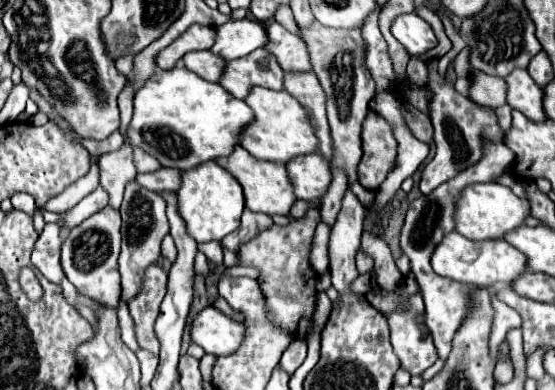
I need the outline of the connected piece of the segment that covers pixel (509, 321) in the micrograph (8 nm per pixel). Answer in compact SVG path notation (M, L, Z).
M489 287L489 293L493 297L493 307L495 307L495 319L493 319L493 331L491 331L491 355L495 357L497 355L497 347L499 343L507 337L507 333L515 327L521 327L521 317L515 309L507 307L505 303L501 303L497 297L495 297L495 287Z

